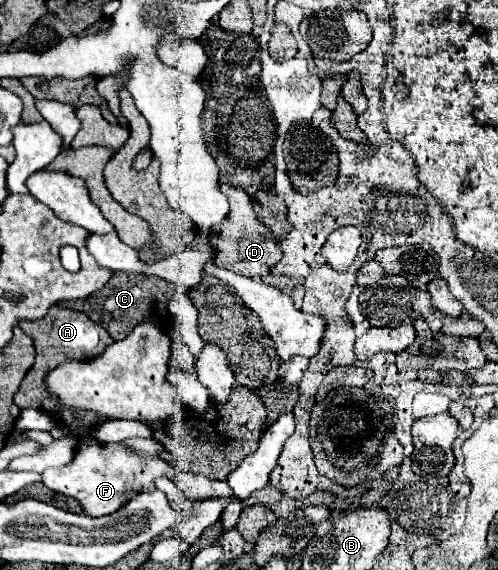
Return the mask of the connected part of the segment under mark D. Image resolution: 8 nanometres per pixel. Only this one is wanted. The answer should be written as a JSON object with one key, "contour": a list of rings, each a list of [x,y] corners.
{"contour":[[[222,185],[222,193],[230,201],[230,213],[228,217],[220,223],[220,231],[212,231],[210,243],[216,249],[214,265],[234,271],[244,277],[264,277],[270,273],[270,269],[280,261],[282,249],[280,249],[280,239],[274,237],[274,233],[262,225],[252,209],[252,199],[248,197],[246,191],[230,185]]]}

